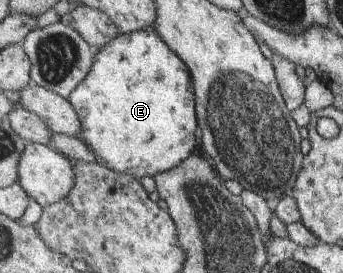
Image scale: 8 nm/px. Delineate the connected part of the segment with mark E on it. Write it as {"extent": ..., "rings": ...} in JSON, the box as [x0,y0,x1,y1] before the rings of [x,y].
{"extent":[68,27,200,179],"rings":[[[152,27],[133,31],[132,33],[123,33],[115,40],[108,42],[100,50],[95,50],[96,58],[92,66],[92,72],[73,91],[72,96],[68,98],[73,103],[77,114],[80,115],[83,125],[81,138],[88,144],[90,149],[93,149],[99,162],[103,162],[103,164],[118,173],[131,175],[136,179],[145,178],[145,176],[153,177],[155,174],[164,173],[187,160],[193,154],[195,146],[197,146],[197,128],[200,127],[198,114],[196,113],[196,90],[192,74],[188,69],[188,63],[169,48],[169,45],[159,36],[155,28],[153,30],[150,29]]]}

